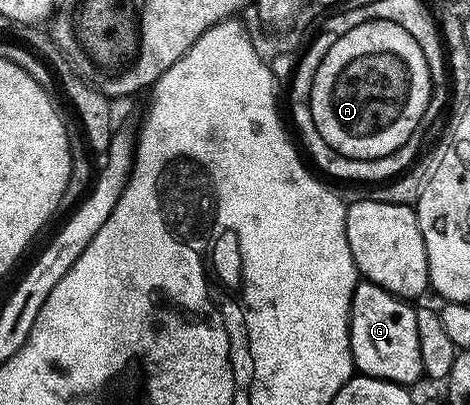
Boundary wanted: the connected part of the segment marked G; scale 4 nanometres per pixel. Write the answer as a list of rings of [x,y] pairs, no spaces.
[[[358,280],[349,312],[349,342],[353,356],[353,368],[358,374],[367,377],[378,377],[394,385],[413,387],[417,380],[422,380],[423,363],[419,359],[419,331],[415,328],[415,312],[401,313],[402,298],[389,293],[375,283]]]

